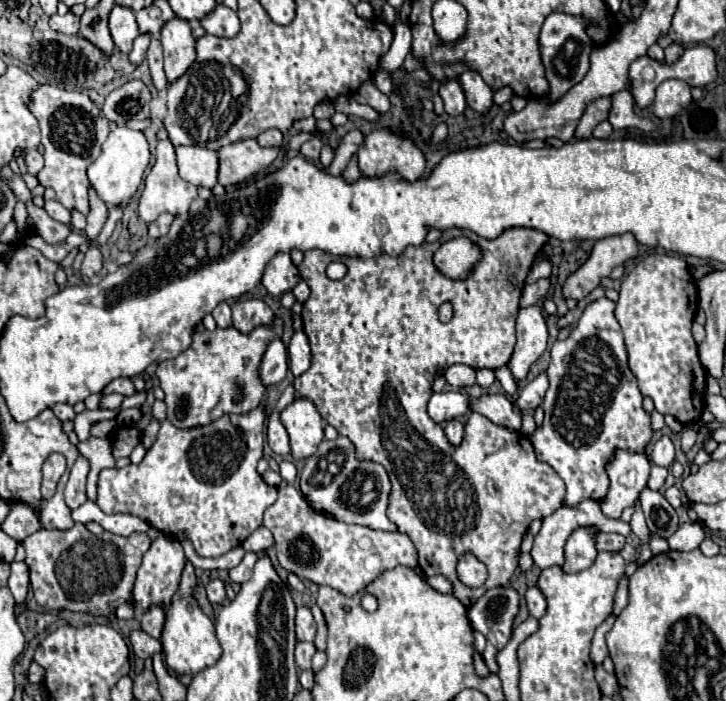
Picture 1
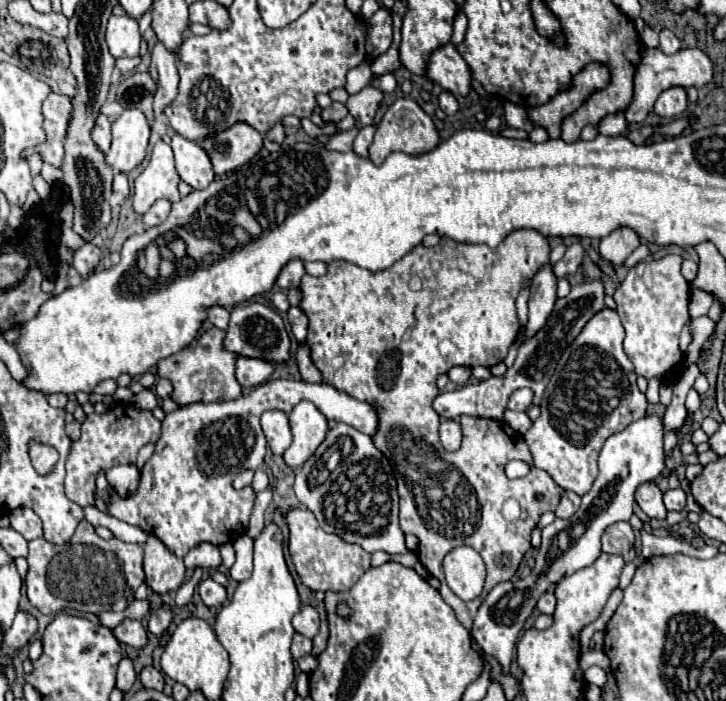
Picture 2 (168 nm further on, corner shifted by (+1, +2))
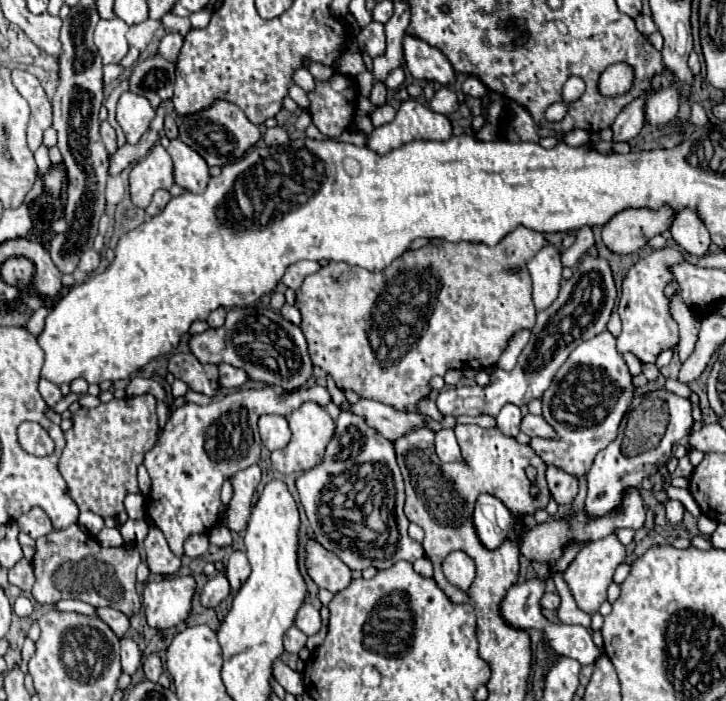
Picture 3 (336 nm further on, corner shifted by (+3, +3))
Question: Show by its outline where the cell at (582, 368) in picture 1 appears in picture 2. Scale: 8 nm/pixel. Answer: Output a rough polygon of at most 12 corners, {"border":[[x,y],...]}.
{"border":[[600,310],[564,350],[524,434],[584,496],[608,436],[646,416],[624,328]]}

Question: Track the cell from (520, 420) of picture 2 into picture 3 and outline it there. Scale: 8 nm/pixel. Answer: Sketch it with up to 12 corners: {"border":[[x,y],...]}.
{"border":[[526,415],[522,431],[528,437],[558,439],[542,415]]}

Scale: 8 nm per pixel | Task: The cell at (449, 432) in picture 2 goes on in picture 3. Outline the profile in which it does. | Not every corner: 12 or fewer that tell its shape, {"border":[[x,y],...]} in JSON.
{"border":[[452,429],[436,433],[436,455],[444,463],[462,457]]}

